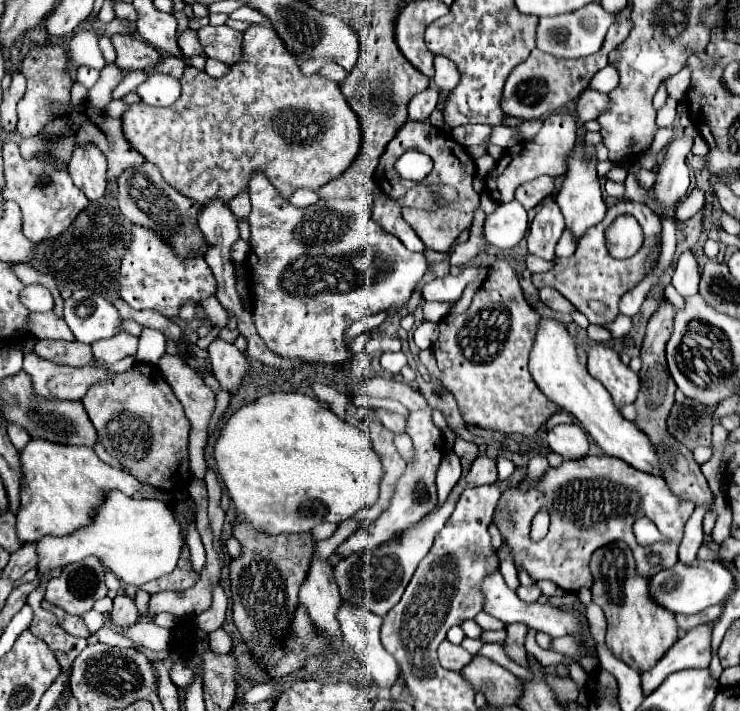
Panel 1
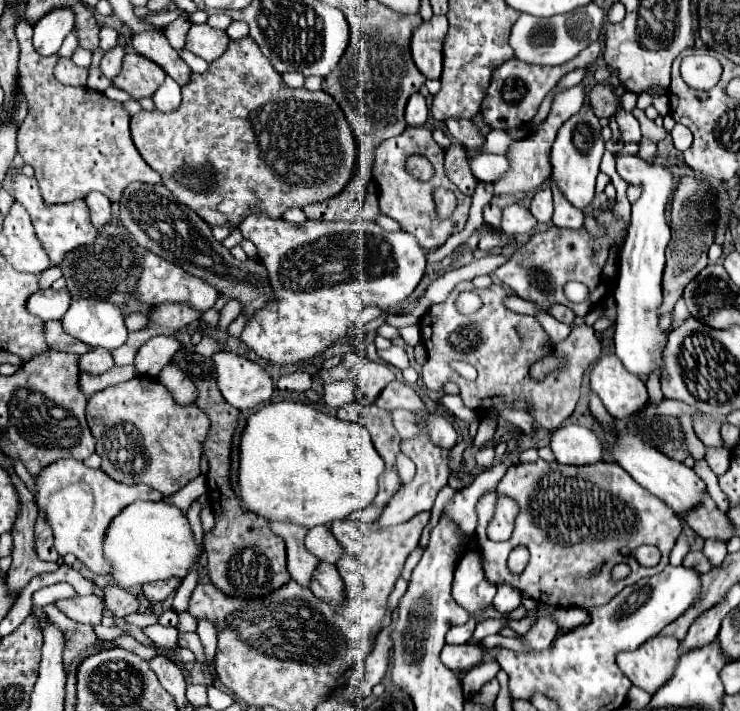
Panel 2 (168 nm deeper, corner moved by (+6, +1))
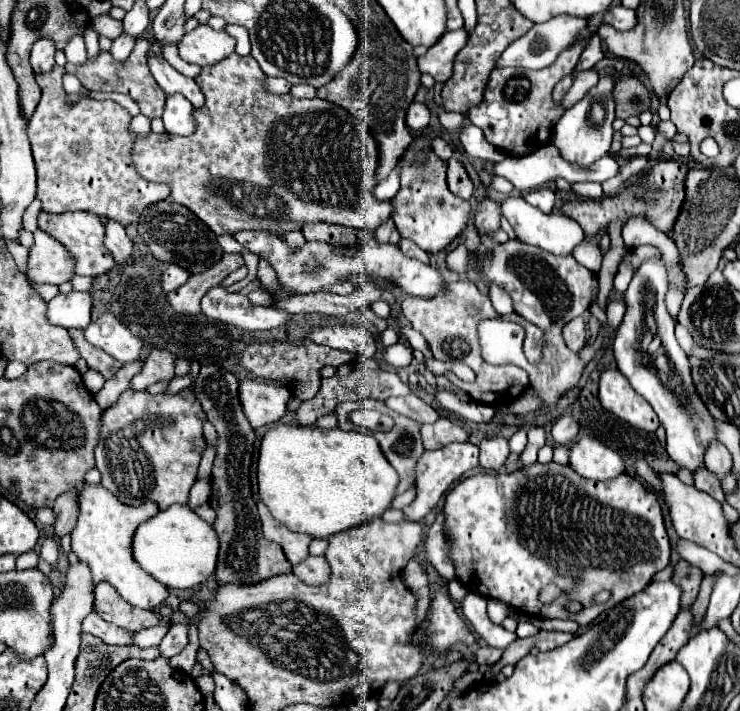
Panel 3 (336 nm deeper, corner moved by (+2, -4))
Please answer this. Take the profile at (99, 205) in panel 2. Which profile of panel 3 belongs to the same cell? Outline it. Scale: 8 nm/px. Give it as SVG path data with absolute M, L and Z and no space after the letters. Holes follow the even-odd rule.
M107 220L105 222L105 246L113 254L115 262L125 262L131 256L133 242L125 234L125 228L117 224L117 220Z

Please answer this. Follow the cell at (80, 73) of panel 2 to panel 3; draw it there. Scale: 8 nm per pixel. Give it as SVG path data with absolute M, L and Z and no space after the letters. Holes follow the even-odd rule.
M139 38L131 56L125 62L117 62L113 60L113 56L109 52L101 52L97 60L89 60L83 66L77 64L65 64L65 70L69 74L75 74L81 84L87 90L105 90L105 92L123 92L129 94L141 108L141 114L145 114L147 118L157 118L163 114L163 104L165 104L165 92L161 92L161 86L153 80L149 68L147 68L147 52L149 52L149 40Z

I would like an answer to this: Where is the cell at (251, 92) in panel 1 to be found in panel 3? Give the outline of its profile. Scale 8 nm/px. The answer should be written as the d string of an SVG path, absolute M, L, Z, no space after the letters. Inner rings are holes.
M231 54L225 60L205 66L201 70L201 74L197 76L197 84L201 86L203 94L205 94L205 104L203 108L193 108L193 120L197 124L193 136L173 136L169 132L157 134L157 132L149 132L145 136L139 136L135 140L133 146L133 162L137 172L151 182L163 182L171 188L171 200L177 204L187 206L195 216L199 216L215 234L237 234L241 230L269 230L275 232L277 236L283 236L289 230L297 230L307 222L331 222L331 224L343 224L343 226L353 226L353 228L363 228L373 232L381 222L385 222L391 212L393 206L389 200L379 202L373 196L373 186L375 186L375 172L377 172L377 144L373 140L373 136L365 130L365 128L357 128L353 116L331 104L325 102L321 98L313 98L313 100L301 100L295 98L293 94L273 94L267 92L265 88L265 80L267 76L261 72L259 64L253 60L253 56L239 56L239 54Z

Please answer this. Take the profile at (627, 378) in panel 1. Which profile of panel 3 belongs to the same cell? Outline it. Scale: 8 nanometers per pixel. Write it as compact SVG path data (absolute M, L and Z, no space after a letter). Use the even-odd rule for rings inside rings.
M609 368L601 374L599 402L607 412L625 420L633 428L655 432L659 426L657 414L649 408L649 402L631 388L629 380L625 380L617 368Z

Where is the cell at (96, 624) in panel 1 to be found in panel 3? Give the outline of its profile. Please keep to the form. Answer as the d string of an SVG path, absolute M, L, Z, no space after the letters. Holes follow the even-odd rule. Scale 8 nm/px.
M157 624L153 628L145 628L145 630L139 630L139 632L133 632L133 644L135 646L159 646L163 636L167 634L167 626L165 624Z

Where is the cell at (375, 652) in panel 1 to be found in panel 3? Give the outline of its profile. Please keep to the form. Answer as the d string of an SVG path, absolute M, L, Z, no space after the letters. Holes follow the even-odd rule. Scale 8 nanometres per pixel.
M309 556L293 568L295 576L309 586L321 586L329 582L329 562L323 556Z

